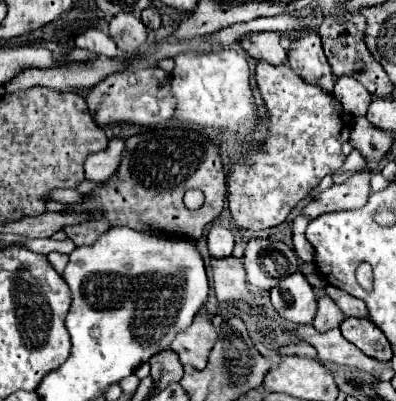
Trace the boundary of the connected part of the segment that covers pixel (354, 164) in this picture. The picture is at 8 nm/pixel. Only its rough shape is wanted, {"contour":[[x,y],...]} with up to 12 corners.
{"contour":[[353,150],[333,174],[333,182],[345,182],[367,166],[365,156]]}

